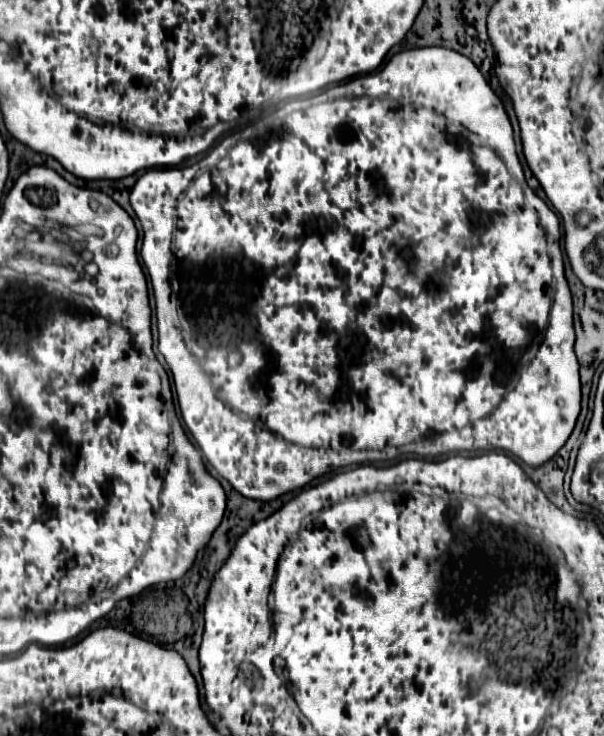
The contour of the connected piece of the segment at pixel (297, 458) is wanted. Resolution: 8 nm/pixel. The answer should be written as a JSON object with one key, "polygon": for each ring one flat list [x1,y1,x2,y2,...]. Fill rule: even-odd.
{"polygon":[[412,48,412,50,398,52,396,56,390,58,390,62,382,70,378,70,374,74,358,76,358,78,354,78,354,80,350,80,346,84,330,88,326,92,326,100,328,102,320,102,318,104,318,96,315,95,321,93,322,91,318,88,318,92,314,92,314,94,304,94,302,92,302,96,288,96,288,98,282,98,282,100,278,96,274,96,270,102,266,102,260,108,246,108,247,113,253,113,253,124,251,124,250,128,244,128,242,132,226,136,222,142,218,142,199,162,191,166,149,169,148,172,144,172,138,178,136,186,130,192,130,204,132,204,136,216,138,216,140,224,142,224,142,230,144,230,144,242,142,242,140,256,144,260,144,266,146,266,148,274,150,274,150,282,152,282,152,290,154,290,154,300,156,300,158,350,164,356,164,360,166,360,166,364,168,364,168,368,170,368,170,372,174,376,174,386,176,386,176,394,178,394,178,404,180,404,182,420,184,420,186,428,190,430,190,434,194,436,196,444,200,446,200,450,204,454,204,460,222,478,226,478,232,484,234,490,238,490,242,496,252,498,252,500,274,500,276,496,286,494,286,492,296,490,296,488,302,488,308,482,312,482,314,478,318,478,318,476,322,476,326,472,332,472,336,468,342,468,342,466,386,462,410,454,421,454,423,458,433,458,441,454,500,450,505,453,511,453,513,456,518,456,520,460,524,460,530,466,544,464,546,460,550,460,564,446,564,442,572,434,574,424,576,424,576,420,580,416,580,400,582,400,582,394,580,394,580,365,576,354,574,354,572,318,550,318,550,326,546,326,548,324,548,312,554,314,554,310,550,310,550,304,553,303,553,296,554,306,562,306,562,310,566,310,566,306,572,306,572,296,570,296,570,290,568,290,568,282,564,278,563,254,560,252,559,243,560,220,548,208,548,204,542,198,538,198,534,190,530,190,530,186,524,180,522,164,518,160,518,154,516,154,513,129,510,126,510,120,506,116,506,110,504,110,500,98,492,92,492,88,488,86,488,82,484,80,484,76,480,74,480,70,476,68,476,64,470,58,466,58,466,56,462,56,462,54,454,52,454,50,448,50,448,48],[176,312,178,312,178,316,182,314,182,318,188,322,188,330,184,332,184,336,188,338,188,342,190,340,196,342,196,346,192,348,192,352,186,348,182,332,176,326,176,318,178,318],[536,346,538,346,538,350,536,350,534,358,530,360,530,364,524,369,519,370,519,379,512,377,514,375,513,372,510,373,510,376,507,376,508,378,504,383,506,394,504,394,504,386,500,386,500,360,524,360,524,356,530,354,530,350,534,350],[194,356,200,360,200,364,202,364,204,370,200,368,200,364,196,362],[210,384,214,386,214,390,218,390,218,394,222,394,222,400,216,398,216,394,214,394,214,390,212,390]]}

